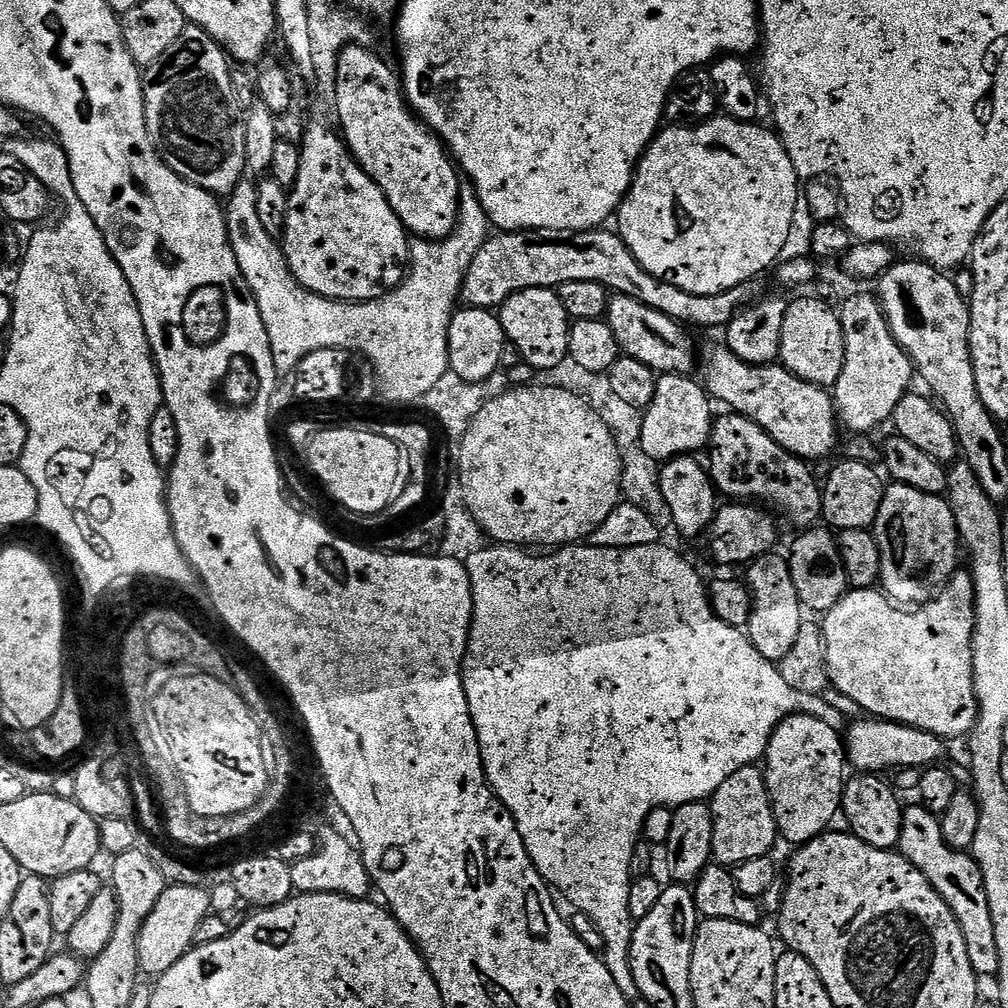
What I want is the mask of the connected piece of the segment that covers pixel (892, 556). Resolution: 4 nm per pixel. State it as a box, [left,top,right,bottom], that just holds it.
[874,483,962,605]

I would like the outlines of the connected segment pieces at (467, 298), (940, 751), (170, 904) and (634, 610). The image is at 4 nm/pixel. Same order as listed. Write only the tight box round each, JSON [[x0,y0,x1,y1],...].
[[462,230,766,329],[846,718,945,774],[136,885,213,978],[464,542,823,1002]]

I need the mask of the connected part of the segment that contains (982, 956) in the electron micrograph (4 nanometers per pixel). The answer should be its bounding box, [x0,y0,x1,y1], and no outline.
[899,806,999,977]

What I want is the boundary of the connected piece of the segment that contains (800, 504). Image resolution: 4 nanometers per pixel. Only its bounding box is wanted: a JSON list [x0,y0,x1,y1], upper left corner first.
[706,414,824,530]

